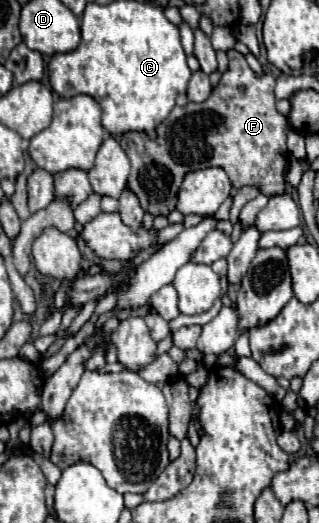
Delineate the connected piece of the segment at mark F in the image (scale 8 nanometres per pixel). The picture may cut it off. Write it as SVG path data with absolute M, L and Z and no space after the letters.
M228 50L230 66L222 74L218 86L212 90L208 100L196 104L188 102L186 106L174 106L170 116L156 128L156 138L146 138L144 150L140 150L132 160L132 172L128 178L128 188L136 192L140 204L150 214L168 216L176 208L178 200L178 188L182 184L182 178L188 172L220 166L228 172L230 182L234 188L242 186L256 186L262 190L262 194L280 194L286 190L284 180L284 168L288 162L288 148L286 148L286 132L288 132L288 120L286 116L278 114L276 110L276 98L274 98L274 84L276 78L266 72L264 76L256 76L256 72L248 66L244 54L236 50Z

